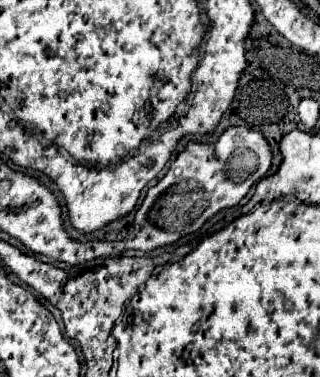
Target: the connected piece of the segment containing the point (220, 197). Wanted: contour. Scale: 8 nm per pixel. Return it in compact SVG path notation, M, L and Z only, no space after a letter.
M228 126L216 142L188 142L136 210L132 222L136 250L148 252L174 244L182 236L196 232L218 210L236 206L248 190L266 176L270 160L272 154L266 138L246 126Z

